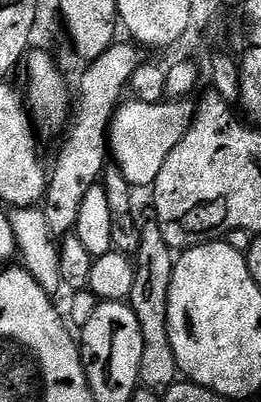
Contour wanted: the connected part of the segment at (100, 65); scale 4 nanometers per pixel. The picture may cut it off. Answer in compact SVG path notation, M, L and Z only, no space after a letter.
M116 43L95 61L86 66L83 78L79 81L79 102L71 119L65 140L57 155L55 165L52 164L47 191L44 194L43 210L49 222L50 231L56 237L70 234L80 214L81 202L87 191L91 190L102 178L109 157L109 132L113 116L111 97L126 90L131 83L131 76L144 64L140 46L135 43L122 45Z

